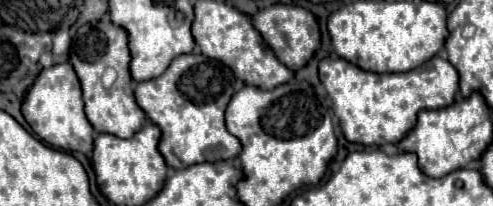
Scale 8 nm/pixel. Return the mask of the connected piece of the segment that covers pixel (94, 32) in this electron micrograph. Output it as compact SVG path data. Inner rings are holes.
M107 16L99 22L83 24L77 30L77 36L71 44L69 62L75 68L75 74L81 82L85 114L91 126L101 134L113 134L117 138L131 138L143 124L145 112L137 106L133 90L131 90L131 76L129 76L129 48L127 48L127 34L123 28L111 24ZM107 68L115 68L117 80L111 88L103 88L101 76Z

